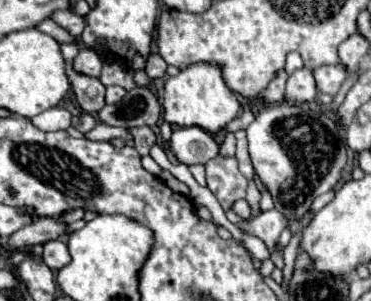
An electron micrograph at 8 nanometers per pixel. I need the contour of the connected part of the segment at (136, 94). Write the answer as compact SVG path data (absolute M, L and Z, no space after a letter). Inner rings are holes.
M137 87L127 91L121 103L117 105L105 105L97 119L105 125L117 125L117 127L153 127L161 117L161 105L157 97L147 87Z

